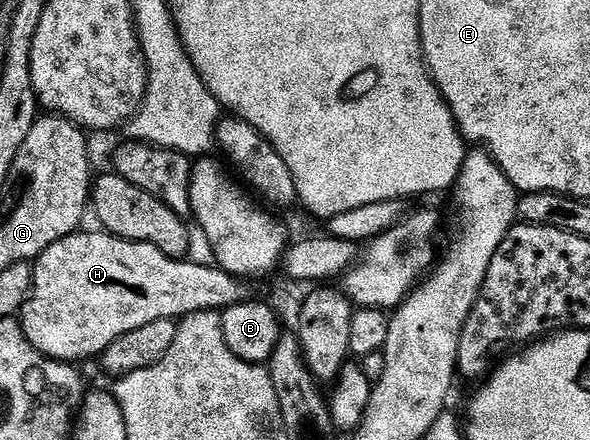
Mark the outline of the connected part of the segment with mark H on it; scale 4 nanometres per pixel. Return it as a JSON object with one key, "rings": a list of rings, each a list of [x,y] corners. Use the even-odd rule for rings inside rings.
{"rings":[[[96,229],[97,231],[85,230],[78,230],[75,235],[68,235],[59,241],[55,241],[55,245],[51,245],[46,249],[33,263],[33,290],[29,292],[29,299],[19,312],[19,322],[23,338],[31,341],[33,350],[43,353],[48,359],[60,359],[62,363],[76,364],[78,362],[77,359],[89,359],[92,355],[93,358],[99,357],[116,339],[131,333],[131,329],[139,329],[143,325],[151,325],[151,321],[159,321],[160,319],[177,321],[186,315],[199,313],[200,311],[221,313],[226,308],[235,306],[237,303],[246,302],[250,298],[248,289],[241,284],[244,282],[238,276],[222,271],[216,265],[208,267],[205,263],[189,263],[190,261],[185,259],[173,259],[171,256],[163,254],[158,247],[150,243],[132,243],[130,239],[120,239],[119,236],[110,235],[101,229]]]}

